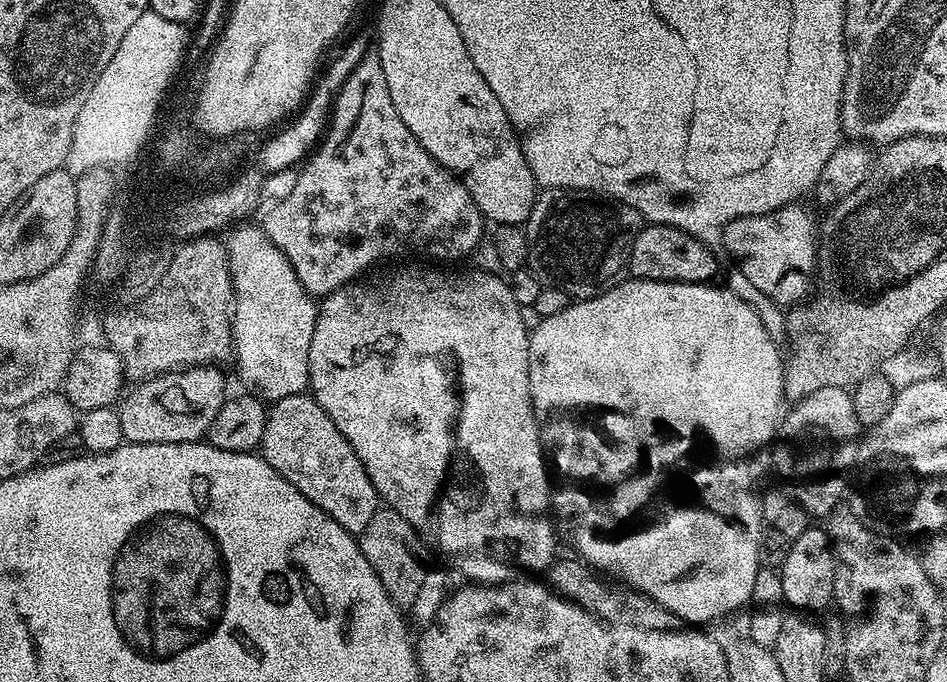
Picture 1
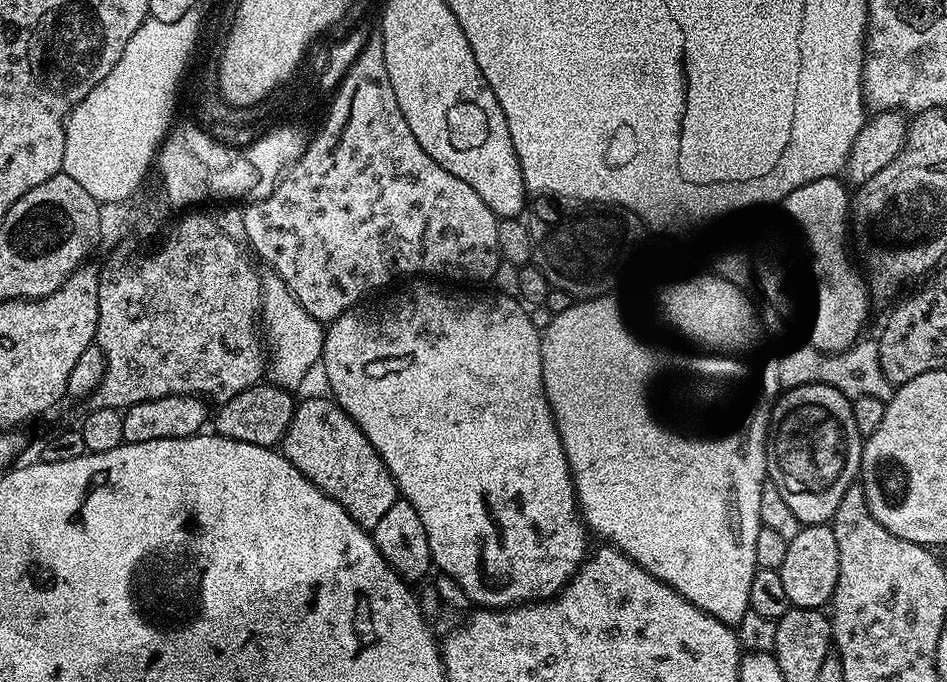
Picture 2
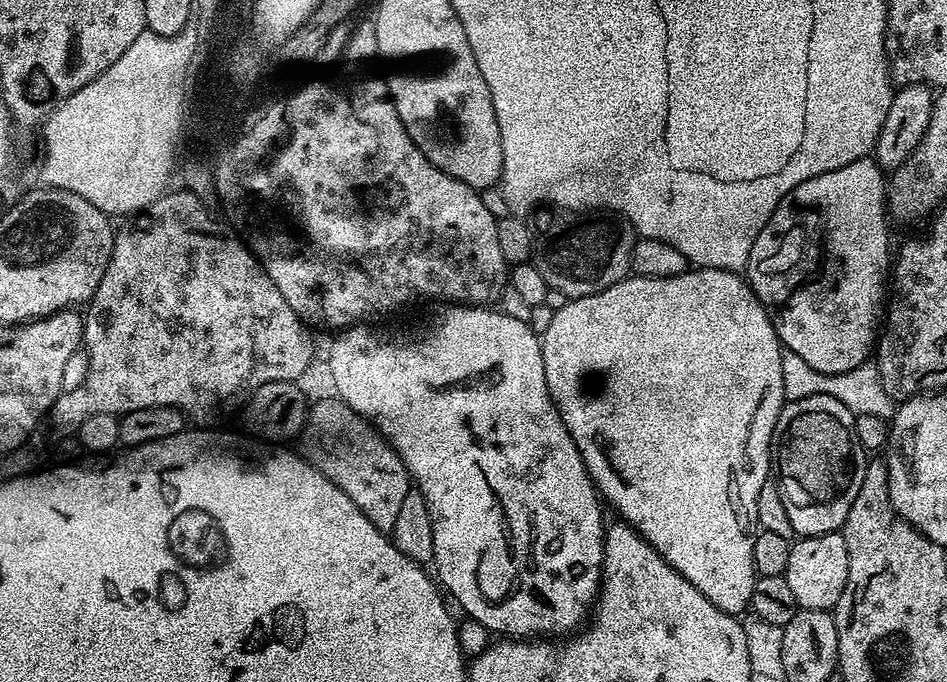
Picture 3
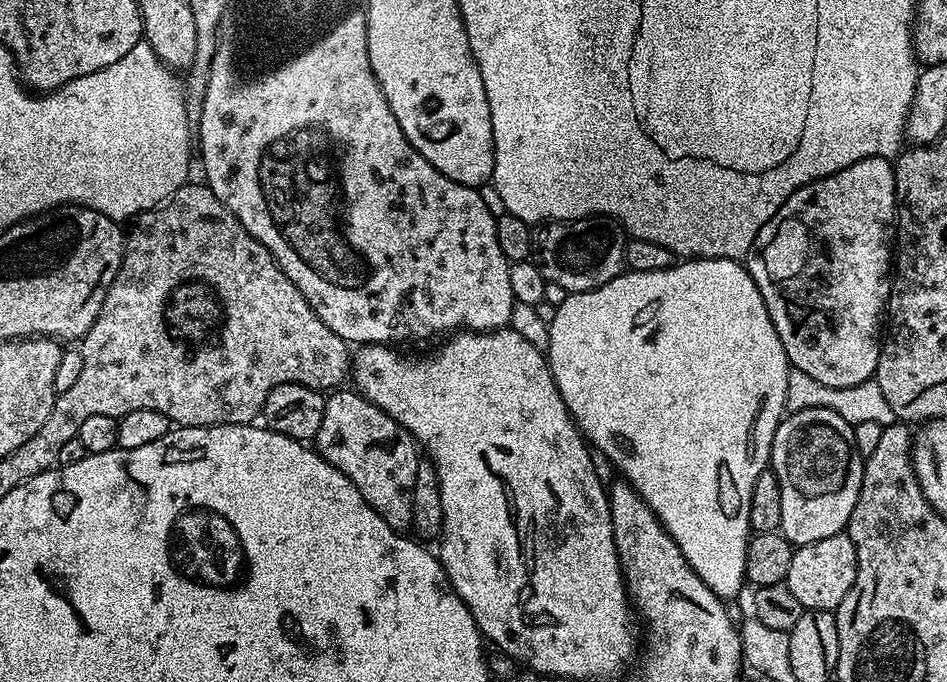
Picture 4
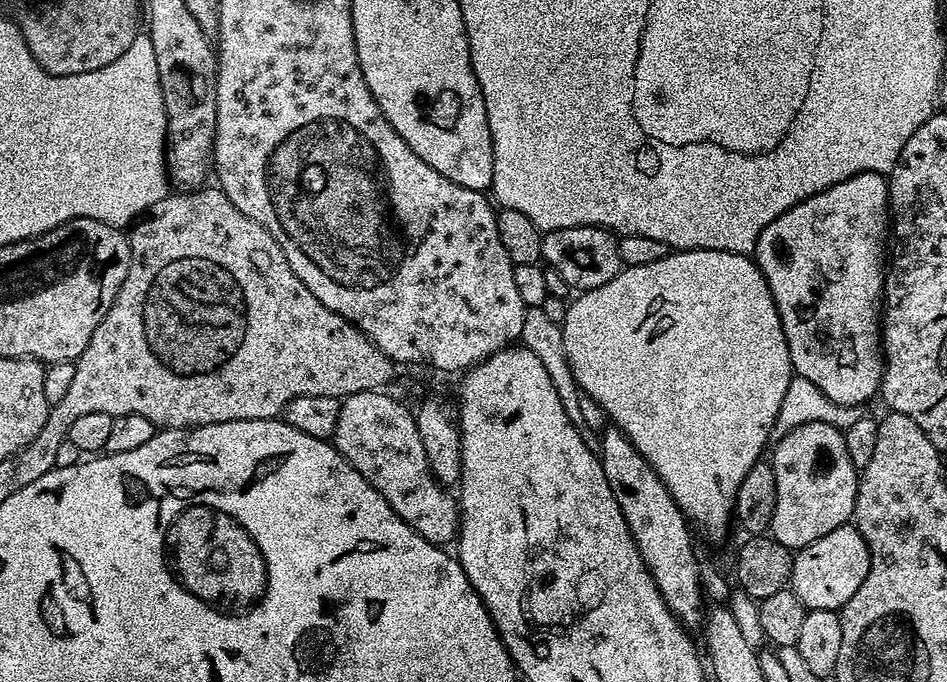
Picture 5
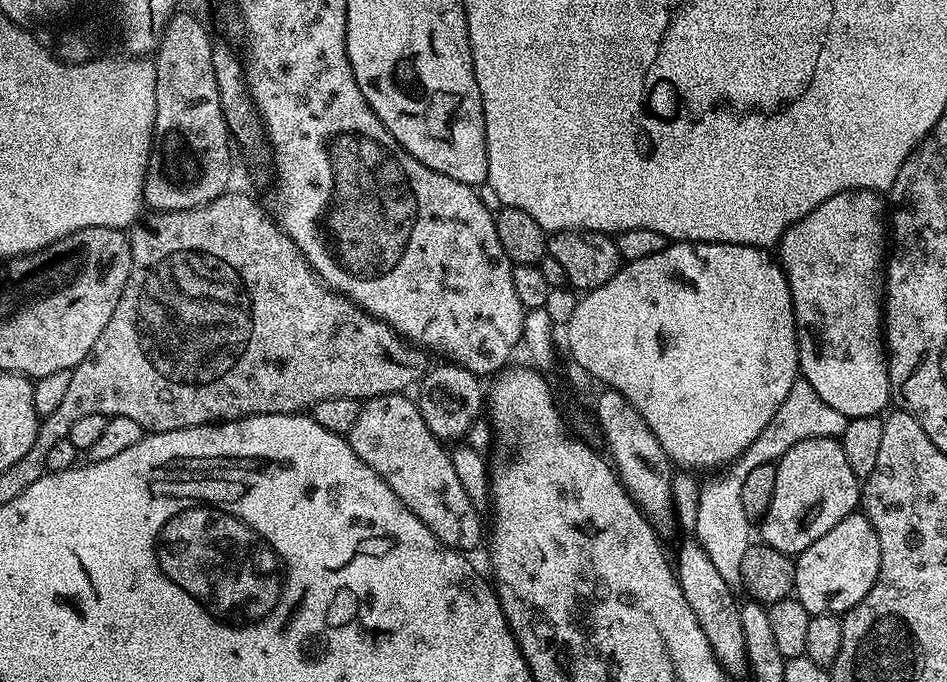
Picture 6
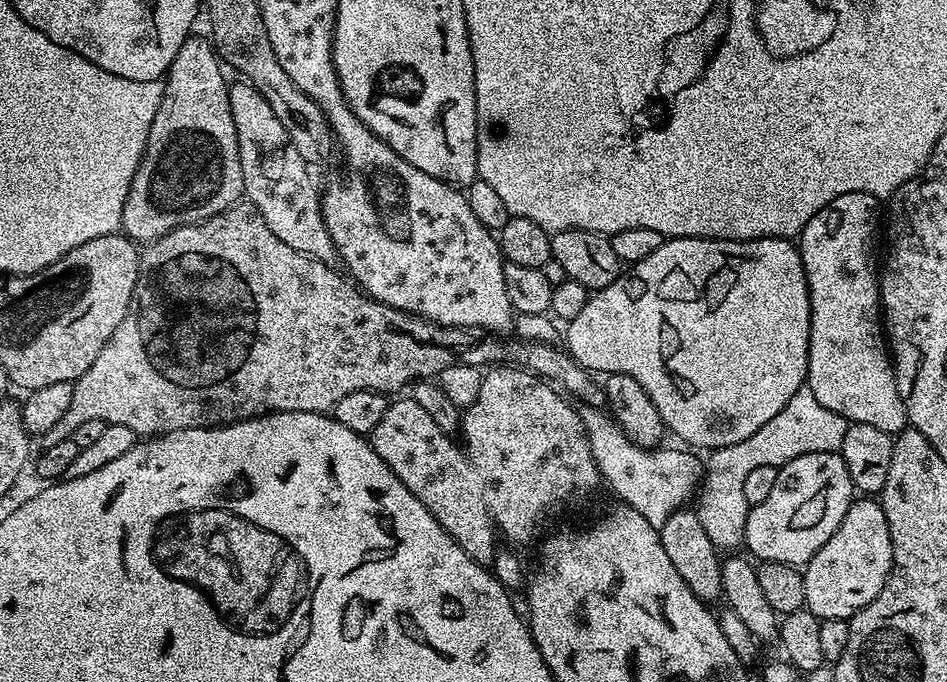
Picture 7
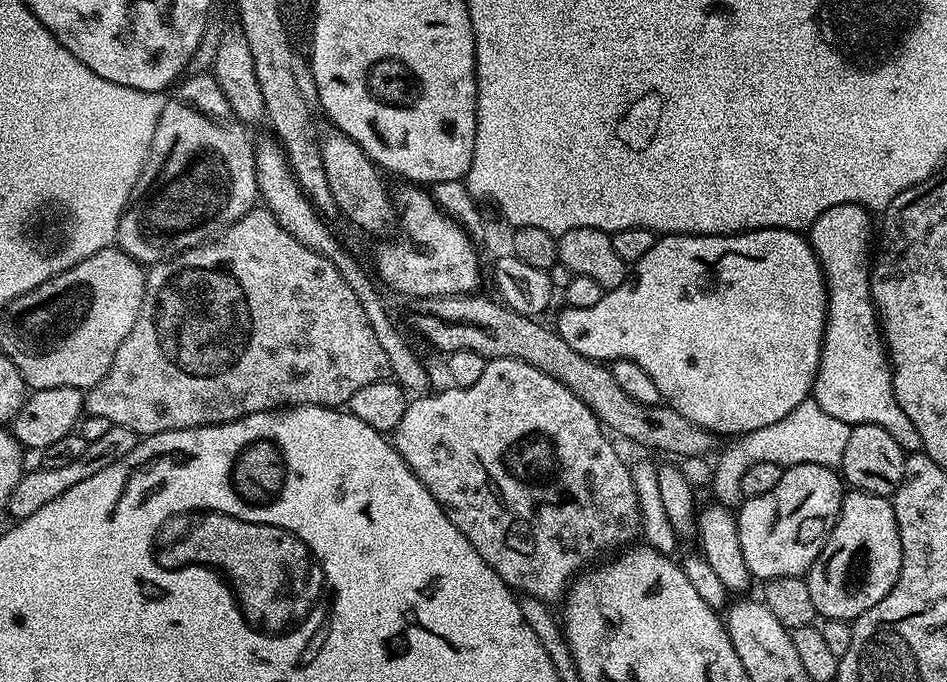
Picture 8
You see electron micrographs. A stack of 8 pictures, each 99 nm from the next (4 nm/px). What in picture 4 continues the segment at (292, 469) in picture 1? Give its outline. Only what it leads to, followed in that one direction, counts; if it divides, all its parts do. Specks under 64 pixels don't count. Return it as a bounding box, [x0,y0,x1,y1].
[314,390,422,533]

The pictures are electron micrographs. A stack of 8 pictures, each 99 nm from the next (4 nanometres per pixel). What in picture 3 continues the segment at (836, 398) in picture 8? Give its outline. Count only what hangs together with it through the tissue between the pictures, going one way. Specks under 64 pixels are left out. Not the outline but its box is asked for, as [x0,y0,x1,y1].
[746,158,890,374]

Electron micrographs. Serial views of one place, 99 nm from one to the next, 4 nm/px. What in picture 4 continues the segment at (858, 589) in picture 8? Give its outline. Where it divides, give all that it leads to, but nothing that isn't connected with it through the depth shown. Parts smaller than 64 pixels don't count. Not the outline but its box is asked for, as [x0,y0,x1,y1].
[788,534,856,612]

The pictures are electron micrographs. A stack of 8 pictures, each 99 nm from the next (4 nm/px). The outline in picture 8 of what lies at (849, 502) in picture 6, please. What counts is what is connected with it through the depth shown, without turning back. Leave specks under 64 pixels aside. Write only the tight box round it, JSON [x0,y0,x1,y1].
[736,464,846,582]

